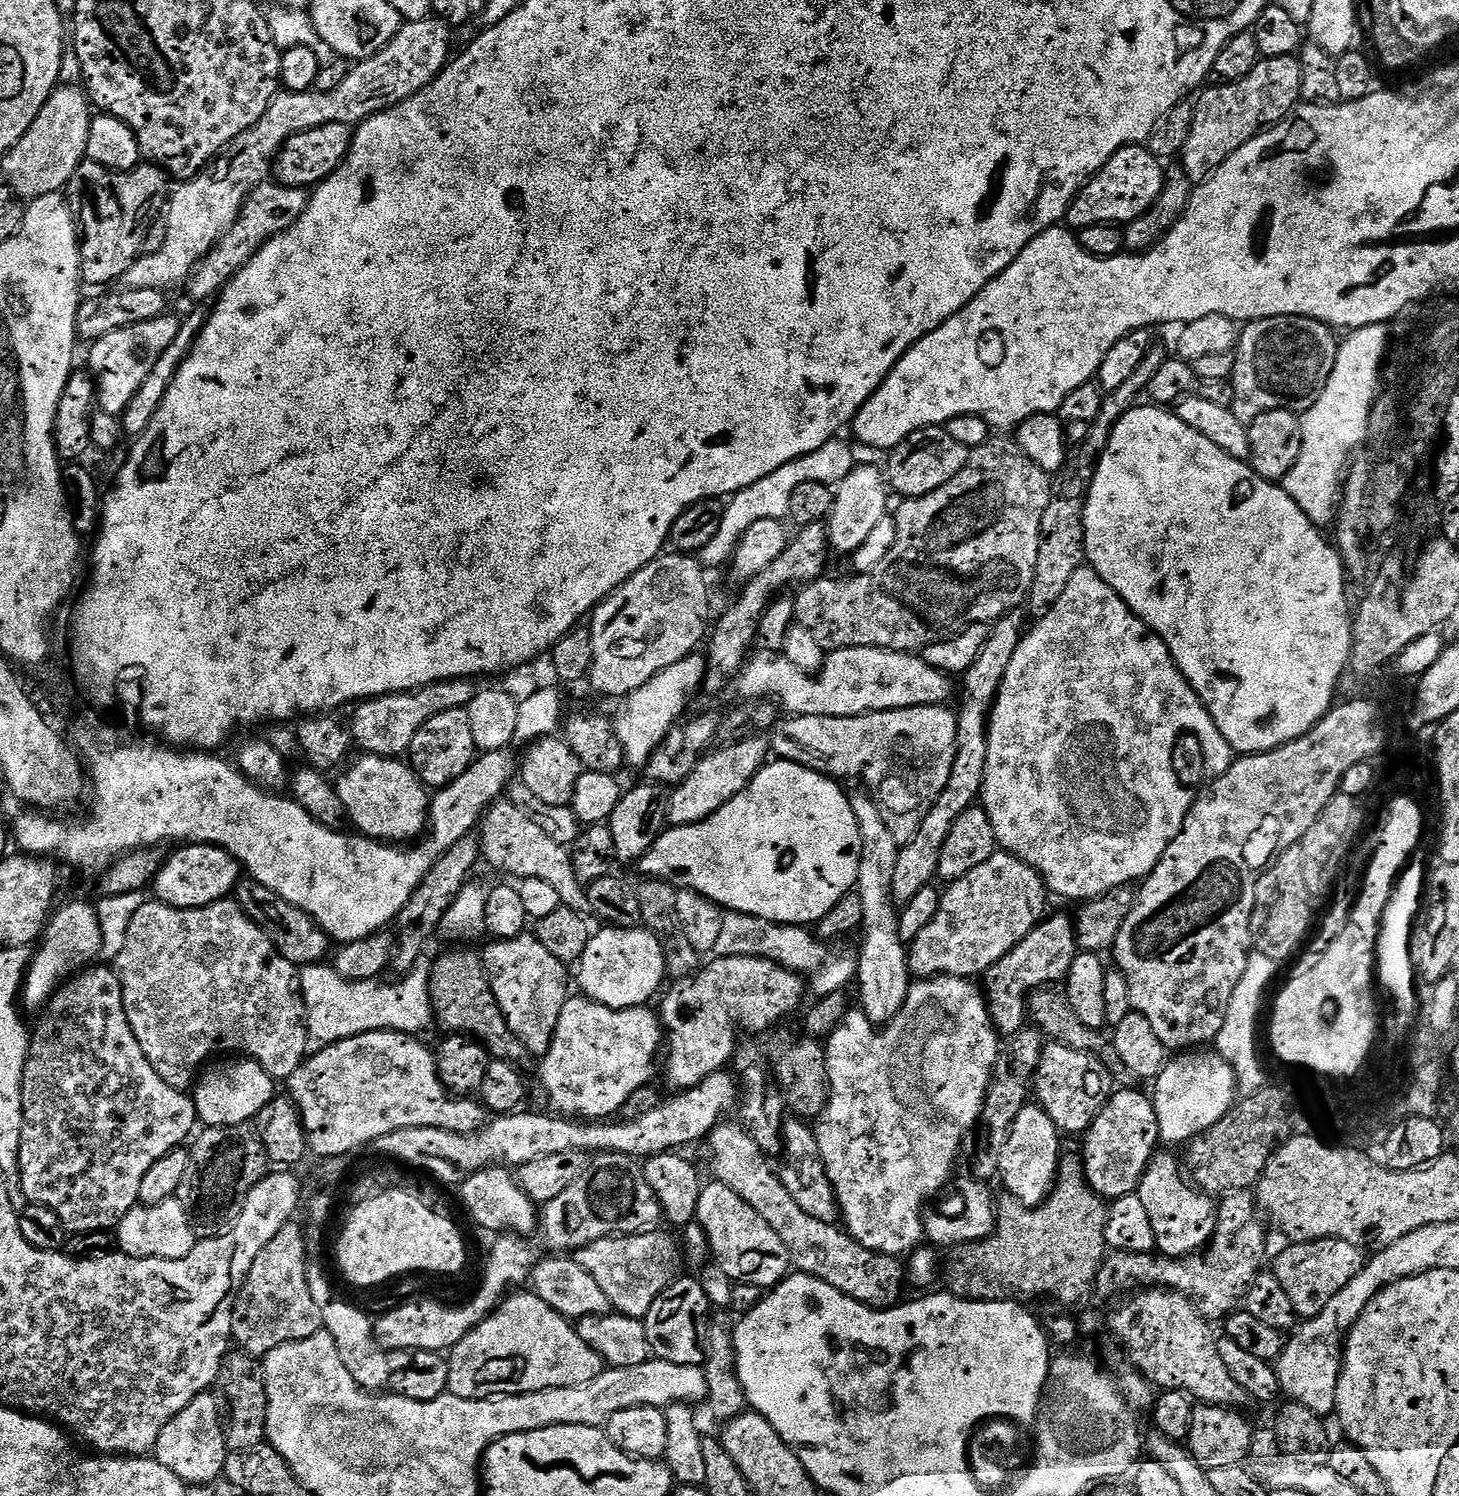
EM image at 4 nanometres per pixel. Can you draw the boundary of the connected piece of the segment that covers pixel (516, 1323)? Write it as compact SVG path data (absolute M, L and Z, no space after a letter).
M516 1290L451 1349L448 1392L467 1400L521 1396L527 1392L592 1384L605 1368L600 1353L582 1342L567 1317L557 1313L534 1291Z

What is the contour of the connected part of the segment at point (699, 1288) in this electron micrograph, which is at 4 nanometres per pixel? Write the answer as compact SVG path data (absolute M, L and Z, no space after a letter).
M678 1278L650 1306L648 1315L643 1317L650 1338L652 1355L655 1359L674 1362L678 1366L703 1365L707 1361L712 1343L714 1307L708 1300L701 1281Z

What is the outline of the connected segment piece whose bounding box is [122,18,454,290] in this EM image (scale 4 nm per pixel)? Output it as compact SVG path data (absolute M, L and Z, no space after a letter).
M409 20L377 56L359 61L336 89L329 92L288 90L278 95L259 124L250 132L253 140L217 176L209 180L197 178L180 186L177 192L175 189L166 208L168 232L164 244L153 251L153 256L141 255L134 266L126 270L123 287L127 290L169 290L179 284L181 287L200 267L200 261L220 243L226 233L231 232L248 196L269 179L270 169L280 149L291 136L327 124L359 126L374 114L384 112L418 94L433 84L448 67L453 55L452 32L453 25L447 20Z

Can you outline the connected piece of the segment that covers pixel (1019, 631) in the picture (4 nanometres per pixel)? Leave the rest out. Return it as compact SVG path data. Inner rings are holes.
M1017 610L1008 612L1002 619L991 625L992 637L982 648L982 654L970 666L970 670L963 673L963 680L966 680L966 702L958 710L956 721L958 722L958 746L956 747L956 758L954 770L950 772L950 782L946 790L935 800L932 807L923 813L924 821L911 833L912 841L905 843L898 854L898 863L894 866L894 878L892 879L892 898L897 905L908 904L912 898L923 888L929 887L937 879L939 873L939 862L942 858L942 848L946 846L946 838L950 834L950 826L962 818L967 808L973 807L981 799L984 791L984 775L986 774L986 754L988 753L988 722L992 714L992 707L996 702L996 695L1006 678L1006 670L1010 670L1010 662L1018 650L1021 638L1026 634L1026 623L1024 624L1023 611Z

